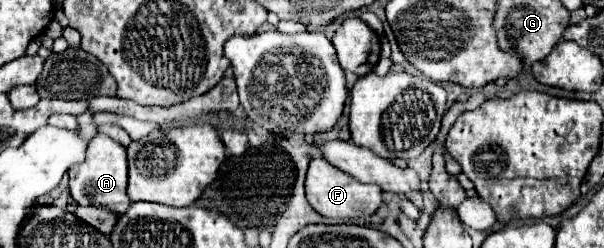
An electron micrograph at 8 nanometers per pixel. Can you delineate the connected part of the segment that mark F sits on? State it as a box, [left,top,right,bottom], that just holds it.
[305,158,383,218]

